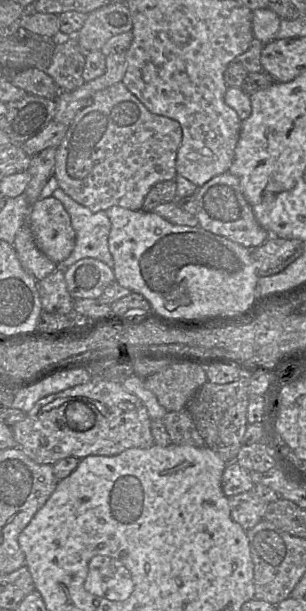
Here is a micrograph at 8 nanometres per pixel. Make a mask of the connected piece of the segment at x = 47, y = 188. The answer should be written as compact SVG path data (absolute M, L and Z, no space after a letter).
M51 176L40 193L40 199L53 196L68 212L75 231L75 246L67 259L57 264L66 269L84 258L95 258L113 269L114 261L109 251L108 237L111 223L105 211L92 212L87 207L69 197L58 185L55 176Z

